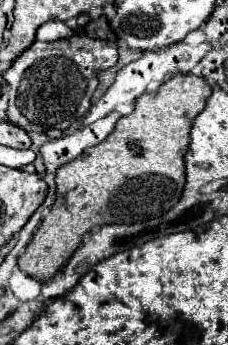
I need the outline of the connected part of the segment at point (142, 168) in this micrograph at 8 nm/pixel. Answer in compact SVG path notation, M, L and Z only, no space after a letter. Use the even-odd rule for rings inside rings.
M178 74L164 82L160 90L142 94L134 112L116 122L106 142L86 148L74 162L62 166L56 172L56 202L18 258L20 270L36 280L50 280L80 246L82 234L102 224L142 222L170 210L180 198L162 198L162 188L154 184L162 184L164 178L184 186L182 158L188 150L190 128L210 94L212 88L202 76ZM126 182L128 188L122 188Z

